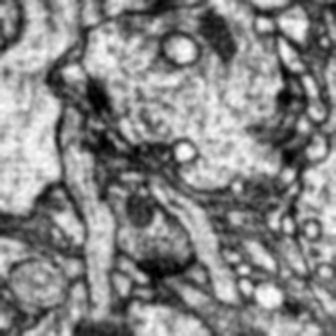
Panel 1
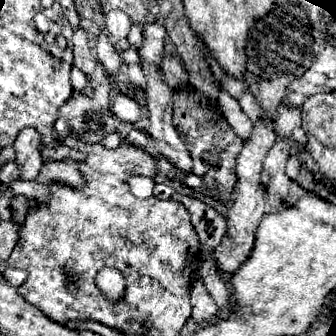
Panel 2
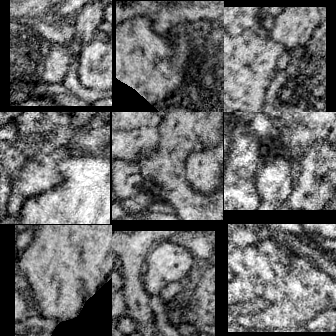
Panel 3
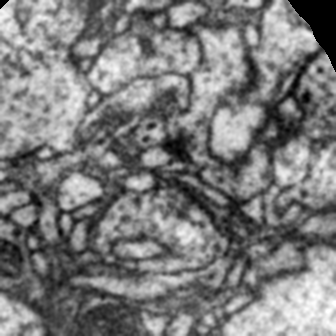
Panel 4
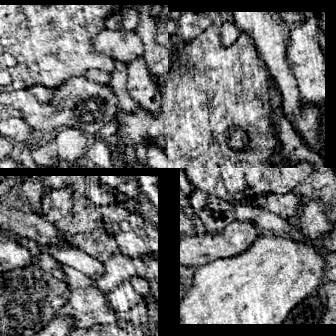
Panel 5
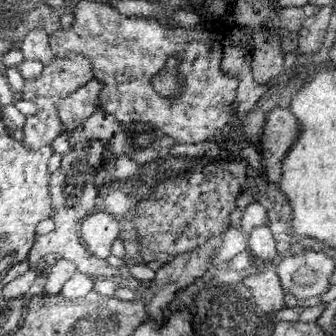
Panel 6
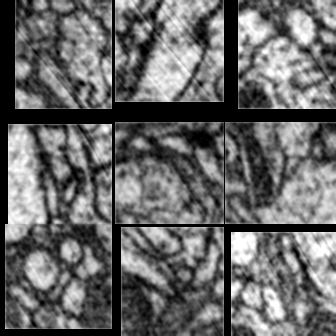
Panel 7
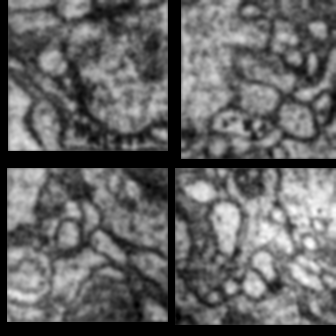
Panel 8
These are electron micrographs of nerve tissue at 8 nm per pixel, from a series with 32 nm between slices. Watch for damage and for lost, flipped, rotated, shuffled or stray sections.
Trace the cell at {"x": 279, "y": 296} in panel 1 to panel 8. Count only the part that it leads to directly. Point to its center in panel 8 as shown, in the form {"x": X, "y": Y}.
{"x": 251, "y": 284}

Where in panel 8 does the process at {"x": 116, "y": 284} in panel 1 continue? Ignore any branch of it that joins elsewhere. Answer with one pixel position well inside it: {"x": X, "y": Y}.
{"x": 70, "y": 270}

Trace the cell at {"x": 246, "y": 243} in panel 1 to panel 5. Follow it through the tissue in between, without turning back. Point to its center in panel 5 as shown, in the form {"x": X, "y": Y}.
{"x": 15, "y": 128}

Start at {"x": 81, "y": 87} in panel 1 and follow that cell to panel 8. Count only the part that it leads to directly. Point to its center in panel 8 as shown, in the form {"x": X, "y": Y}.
{"x": 51, "y": 61}

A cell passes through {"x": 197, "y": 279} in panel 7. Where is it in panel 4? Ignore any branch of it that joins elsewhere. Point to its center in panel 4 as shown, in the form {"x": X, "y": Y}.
{"x": 76, "y": 244}

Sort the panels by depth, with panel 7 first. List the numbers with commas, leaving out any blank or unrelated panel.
7, 4, 3, 6, 8, 5, 2, 1

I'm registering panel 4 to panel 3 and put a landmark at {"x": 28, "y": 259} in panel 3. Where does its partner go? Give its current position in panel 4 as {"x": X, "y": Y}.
{"x": 231, "y": 324}

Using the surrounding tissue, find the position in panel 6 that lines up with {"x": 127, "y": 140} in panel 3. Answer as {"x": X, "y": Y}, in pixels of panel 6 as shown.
{"x": 83, "y": 101}

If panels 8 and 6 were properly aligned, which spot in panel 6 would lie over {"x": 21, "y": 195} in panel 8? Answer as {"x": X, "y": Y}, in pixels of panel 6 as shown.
{"x": 307, "y": 203}

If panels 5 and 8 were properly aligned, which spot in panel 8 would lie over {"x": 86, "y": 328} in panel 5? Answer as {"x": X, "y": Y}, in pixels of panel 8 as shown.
{"x": 51, "y": 278}

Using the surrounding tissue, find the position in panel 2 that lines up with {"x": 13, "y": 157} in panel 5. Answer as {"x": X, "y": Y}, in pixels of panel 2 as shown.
{"x": 130, "y": 43}

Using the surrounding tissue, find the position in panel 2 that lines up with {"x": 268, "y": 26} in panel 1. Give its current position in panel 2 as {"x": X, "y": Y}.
{"x": 13, "y": 271}

